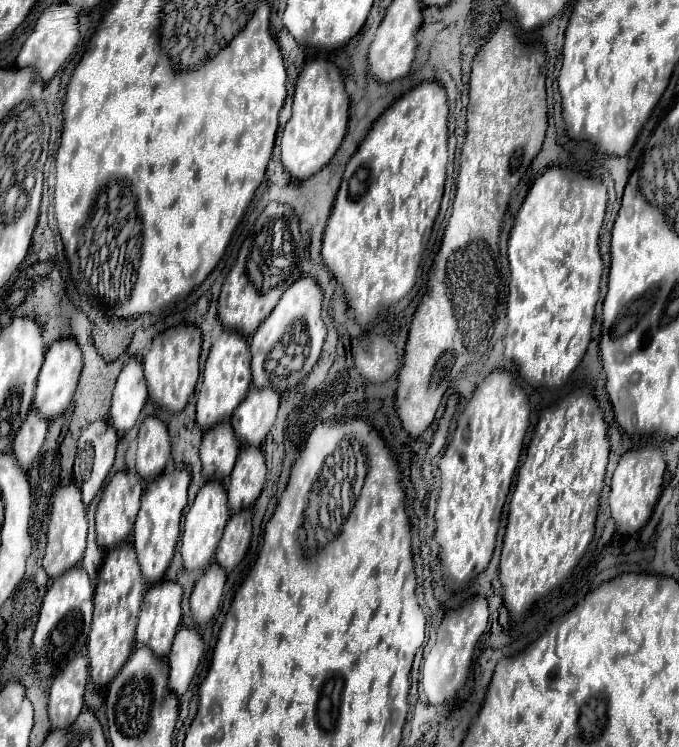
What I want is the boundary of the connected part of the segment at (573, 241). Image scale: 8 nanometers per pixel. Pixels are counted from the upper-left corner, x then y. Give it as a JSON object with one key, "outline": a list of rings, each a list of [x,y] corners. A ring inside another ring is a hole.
{"outline":[[[549,168],[539,176],[519,214],[509,236],[509,296],[507,296],[507,332],[505,358],[509,358],[521,376],[533,386],[561,386],[579,366],[591,340],[595,304],[599,298],[599,282],[603,260],[599,252],[599,232],[605,218],[607,188],[599,180],[581,176],[567,168]]]}

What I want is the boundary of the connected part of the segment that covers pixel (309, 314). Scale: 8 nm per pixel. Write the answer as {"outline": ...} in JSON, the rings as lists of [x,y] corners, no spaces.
{"outline":[[[299,278],[291,284],[275,306],[273,314],[261,322],[251,338],[251,370],[255,388],[273,388],[279,394],[297,386],[317,364],[325,342],[325,324],[321,316],[323,292],[313,278]]]}

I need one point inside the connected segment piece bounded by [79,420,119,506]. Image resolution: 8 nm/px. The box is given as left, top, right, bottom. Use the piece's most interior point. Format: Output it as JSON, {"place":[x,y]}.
{"place":[101,436]}

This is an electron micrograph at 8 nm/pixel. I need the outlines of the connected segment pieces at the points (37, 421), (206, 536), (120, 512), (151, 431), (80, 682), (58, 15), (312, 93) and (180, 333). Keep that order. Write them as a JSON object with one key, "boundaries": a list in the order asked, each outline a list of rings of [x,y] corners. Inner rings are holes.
{"boundaries":[[[[31,410],[21,430],[17,432],[17,438],[13,440],[13,454],[21,470],[27,470],[33,464],[43,446],[45,434],[47,434],[47,420],[41,418],[35,410]]],[[[209,482],[205,484],[193,506],[189,508],[187,516],[185,516],[185,526],[183,526],[183,538],[181,538],[181,556],[183,556],[183,566],[187,570],[207,570],[213,562],[213,554],[215,548],[221,540],[223,528],[227,524],[227,520],[231,518],[231,510],[227,506],[227,498],[225,498],[225,488],[221,482]]],[[[125,470],[111,478],[95,516],[97,544],[103,550],[117,546],[129,536],[139,512],[141,494],[143,486],[135,472]]],[[[145,418],[139,428],[137,448],[137,474],[143,480],[153,480],[163,474],[171,456],[171,442],[167,426],[159,418]]],[[[77,654],[69,666],[53,680],[49,694],[49,722],[51,728],[69,728],[81,708],[83,708],[83,692],[89,678],[89,660],[83,654]]],[[[67,2],[51,4],[37,20],[31,36],[25,40],[19,56],[17,56],[17,66],[19,68],[35,68],[37,76],[41,78],[43,84],[47,84],[55,72],[61,68],[61,64],[71,56],[79,42],[79,24],[77,24],[77,10],[69,6]]],[[[321,58],[307,62],[297,78],[293,96],[293,116],[289,118],[281,138],[281,160],[285,170],[297,180],[307,180],[315,172],[325,168],[343,142],[347,118],[349,96],[345,92],[341,70],[333,62]]],[[[175,326],[155,336],[149,354],[143,358],[149,398],[165,410],[181,412],[189,402],[195,384],[199,380],[199,356],[201,356],[201,332],[197,326]]]]}

